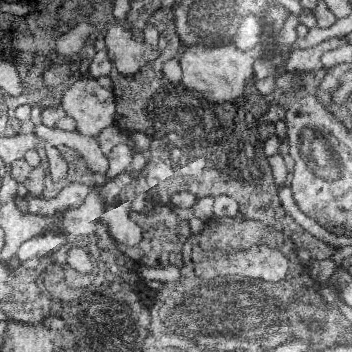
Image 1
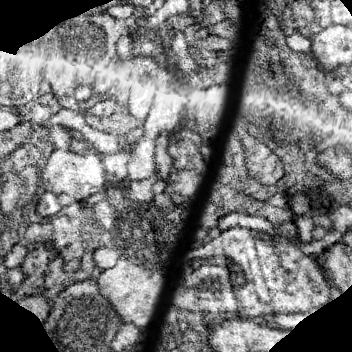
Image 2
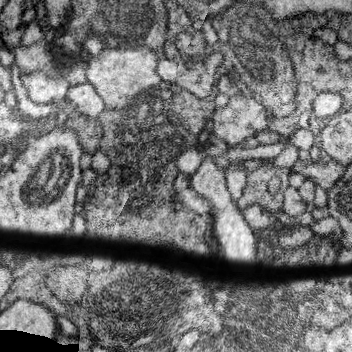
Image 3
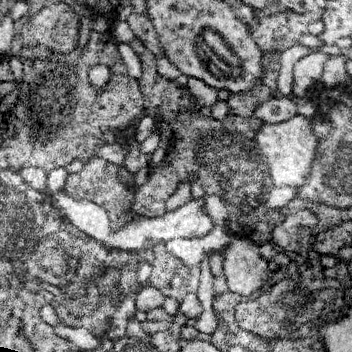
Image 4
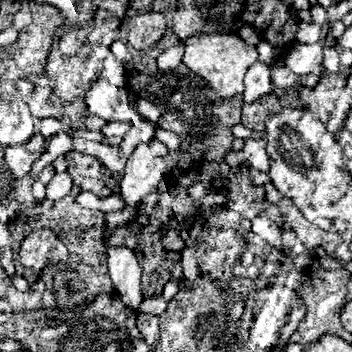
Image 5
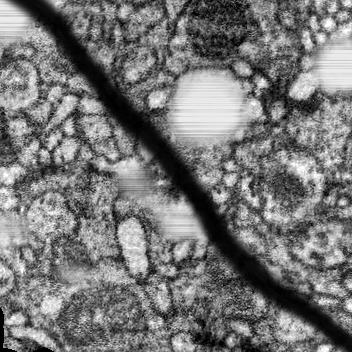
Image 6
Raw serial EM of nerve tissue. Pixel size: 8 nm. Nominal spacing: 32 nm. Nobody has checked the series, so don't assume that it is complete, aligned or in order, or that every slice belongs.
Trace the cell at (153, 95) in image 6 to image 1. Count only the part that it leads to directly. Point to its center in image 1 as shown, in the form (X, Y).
(172, 69)

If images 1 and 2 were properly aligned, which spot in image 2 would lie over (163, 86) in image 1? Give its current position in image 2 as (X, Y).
(112, 243)

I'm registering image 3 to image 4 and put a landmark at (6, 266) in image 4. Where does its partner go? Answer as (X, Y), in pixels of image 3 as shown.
(304, 306)

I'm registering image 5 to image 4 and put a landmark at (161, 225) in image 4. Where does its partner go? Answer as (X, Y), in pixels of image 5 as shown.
(134, 193)

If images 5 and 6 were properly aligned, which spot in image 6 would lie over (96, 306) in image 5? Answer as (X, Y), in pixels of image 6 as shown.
(102, 274)

